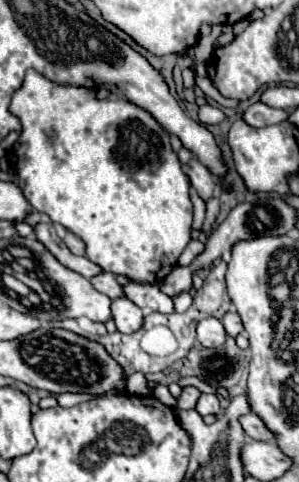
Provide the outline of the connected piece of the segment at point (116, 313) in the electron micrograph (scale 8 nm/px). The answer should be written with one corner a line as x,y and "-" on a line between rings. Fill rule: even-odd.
127,297
115,299
111,309
113,309
113,319
117,323
117,329
121,333
133,333
133,331
141,329
141,325
143,325
143,311
133,301
129,301

